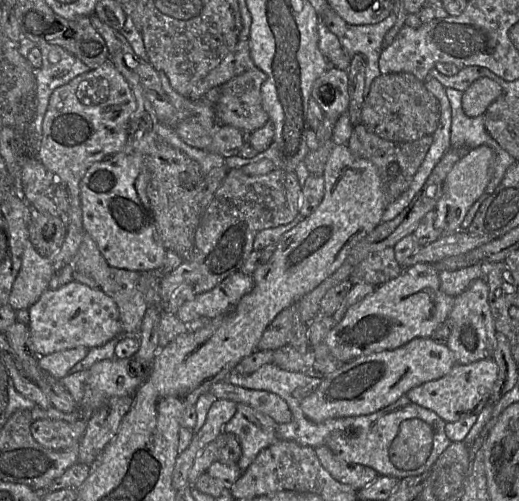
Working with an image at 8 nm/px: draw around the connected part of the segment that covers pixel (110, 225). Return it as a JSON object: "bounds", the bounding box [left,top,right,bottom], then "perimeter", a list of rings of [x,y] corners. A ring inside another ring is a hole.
{"bounds":[80,52,166,273],"perimeter":[[[115,52],[109,54],[108,60],[125,78],[136,100],[137,107],[130,118],[130,138],[122,151],[94,163],[83,176],[80,183],[82,225],[110,266],[140,273],[161,268],[166,254],[166,249],[157,242],[146,193],[151,174],[144,163],[145,156],[159,138],[156,133],[158,120],[138,74],[125,65],[123,56],[124,52]]]}

